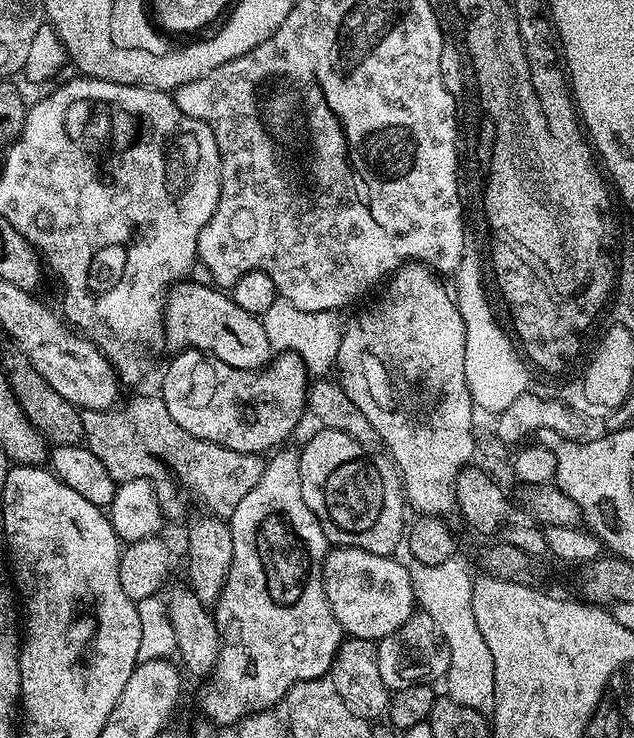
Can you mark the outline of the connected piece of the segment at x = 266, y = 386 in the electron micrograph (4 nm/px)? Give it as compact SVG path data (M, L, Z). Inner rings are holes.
M186 348L186 349L177 351L175 355L173 356L176 356L176 357L174 357L173 360L169 362L168 369L166 369L164 372L164 381L162 381L160 384L160 389L158 389L158 395L160 399L163 400L164 405L166 406L166 410L170 410L170 418L174 422L178 422L178 426L182 426L182 430L186 430L189 434L191 434L191 436L197 436L198 438L202 438L203 440L209 440L210 442L214 442L215 444L221 444L222 446L226 446L230 450L238 450L239 452L255 452L257 454L264 454L264 453L267 453L266 451L267 448L273 447L272 449L275 449L277 446L280 446L280 445L275 446L275 444L282 443L283 440L286 439L287 436L290 435L291 432L294 431L295 428L299 426L300 419L302 419L303 416L306 416L306 405L308 403L308 393L310 391L310 373L308 369L305 368L303 358L301 356L296 355L296 353L294 352L281 351L279 355L277 355L275 359L271 361L271 363L269 363L267 366L257 371L254 371L254 372L247 372L246 370L242 370L241 368L235 368L234 366L230 366L229 364L227 364L226 362L222 362L221 360L213 360L211 355L205 354L203 352L199 352L196 348Z

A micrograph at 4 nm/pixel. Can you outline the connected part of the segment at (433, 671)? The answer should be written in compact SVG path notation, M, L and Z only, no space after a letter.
M417 611L400 629L376 644L378 670L382 673L382 682L393 693L415 684L432 684L443 681L450 666L450 650L444 644L444 637L436 629L434 618L424 611Z

